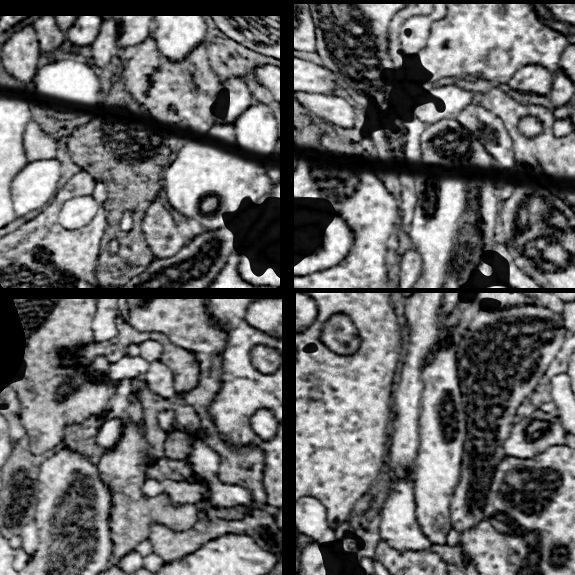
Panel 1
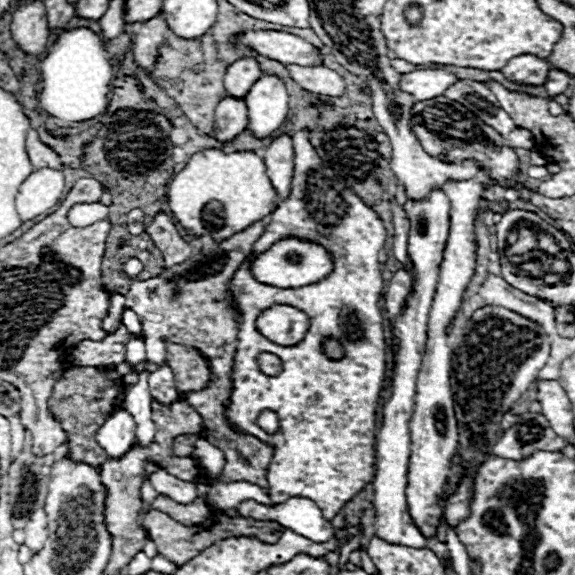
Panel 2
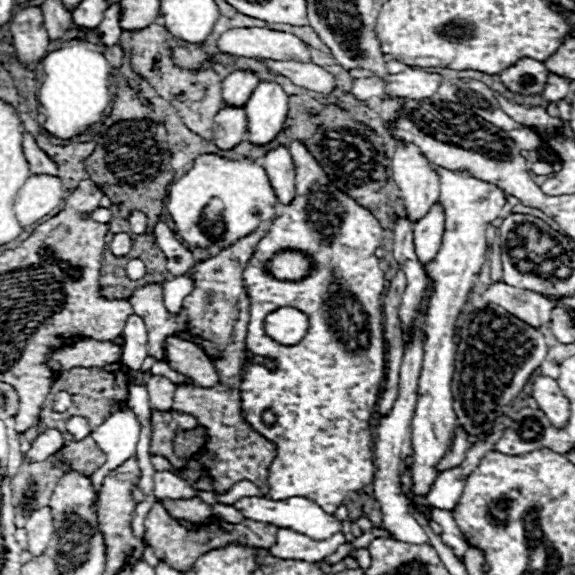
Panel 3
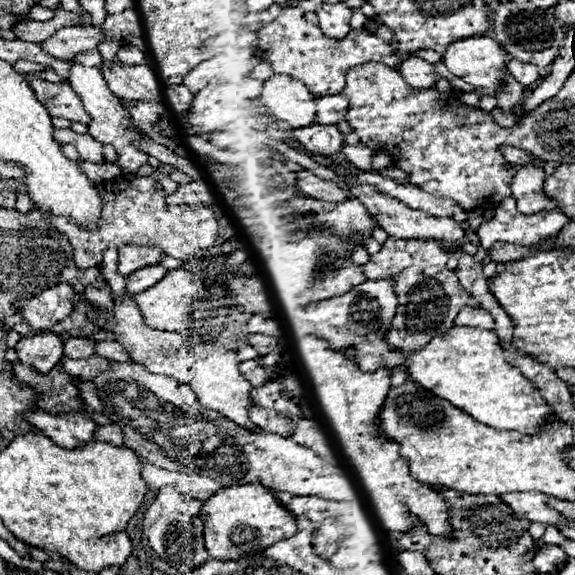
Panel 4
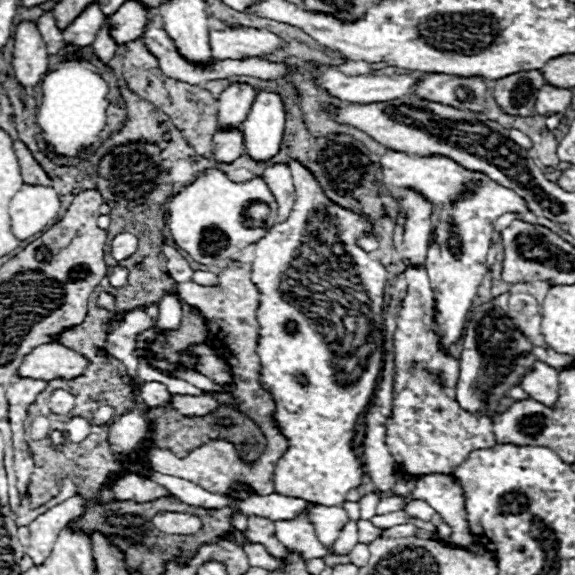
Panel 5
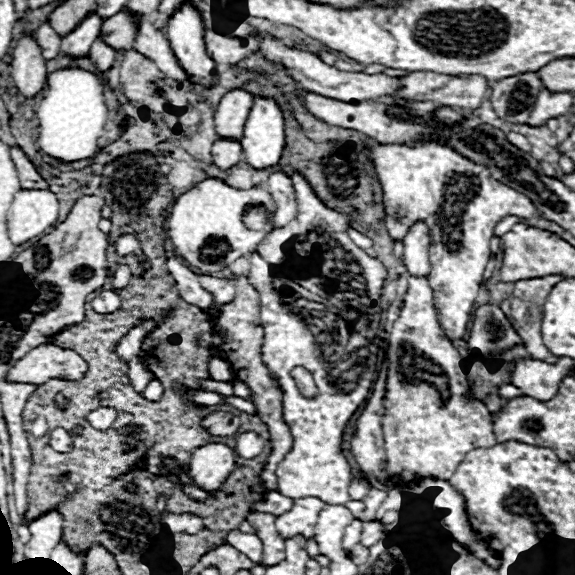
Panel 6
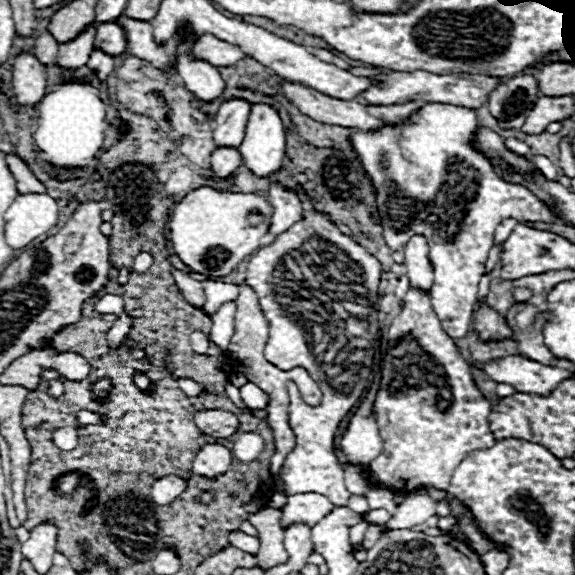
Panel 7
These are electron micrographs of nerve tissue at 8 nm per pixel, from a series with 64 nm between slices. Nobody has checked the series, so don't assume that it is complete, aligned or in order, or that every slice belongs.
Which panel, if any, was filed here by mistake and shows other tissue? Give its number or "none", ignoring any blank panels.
4

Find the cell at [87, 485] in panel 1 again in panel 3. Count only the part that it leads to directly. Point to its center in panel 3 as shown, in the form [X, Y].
[75, 560]

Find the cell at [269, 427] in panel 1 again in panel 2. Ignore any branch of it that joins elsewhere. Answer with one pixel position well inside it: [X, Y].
[268, 421]

